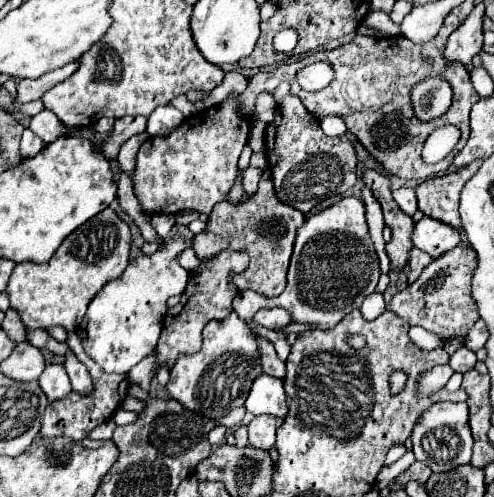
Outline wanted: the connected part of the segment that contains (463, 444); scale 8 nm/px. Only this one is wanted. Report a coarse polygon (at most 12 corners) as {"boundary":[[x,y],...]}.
{"boundary":[[437,402],[417,420],[415,458],[433,472],[469,464],[465,402]]}

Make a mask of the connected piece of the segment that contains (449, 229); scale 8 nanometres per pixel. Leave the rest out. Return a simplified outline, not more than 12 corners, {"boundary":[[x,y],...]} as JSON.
{"boundary":[[423,216],[413,244],[439,258],[459,244],[461,228]]}

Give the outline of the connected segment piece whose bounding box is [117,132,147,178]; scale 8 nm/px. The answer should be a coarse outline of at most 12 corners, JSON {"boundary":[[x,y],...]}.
{"boundary":[[137,134],[121,146],[119,166],[129,178],[135,174],[137,150],[147,134]]}

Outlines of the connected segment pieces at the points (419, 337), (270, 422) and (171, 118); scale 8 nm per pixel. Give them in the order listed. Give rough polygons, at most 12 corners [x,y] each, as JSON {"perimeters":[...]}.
{"perimeters":[[[411,326],[410,340],[423,350],[445,344],[420,326]],[[259,416],[249,422],[249,444],[269,450],[277,420]],[[171,104],[147,118],[149,136],[167,136],[185,116]]]}

